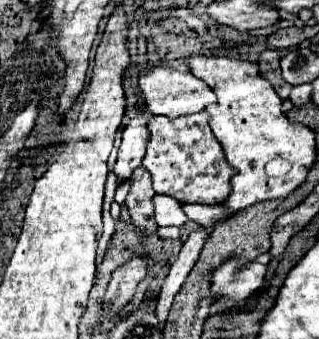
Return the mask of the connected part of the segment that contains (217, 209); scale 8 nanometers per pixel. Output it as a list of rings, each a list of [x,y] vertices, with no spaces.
[[[182,204],[184,214],[194,220],[198,226],[210,226],[216,224],[218,220],[226,218],[226,210],[224,206],[216,204],[216,206],[204,206],[204,204]]]

